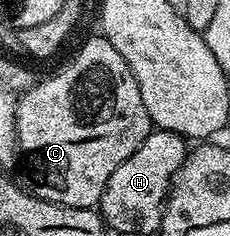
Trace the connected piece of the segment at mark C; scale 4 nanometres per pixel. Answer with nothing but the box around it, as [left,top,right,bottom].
[16,34,153,208]

